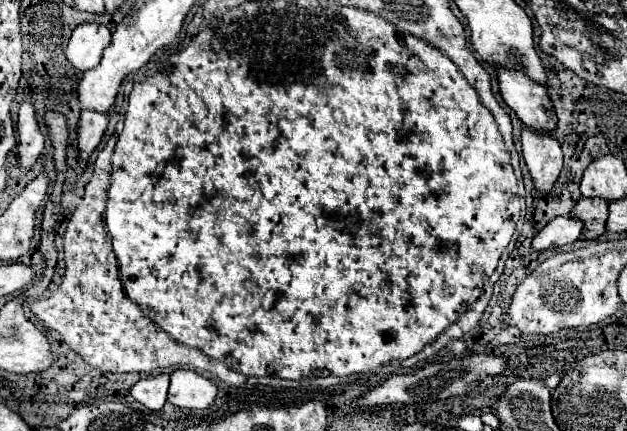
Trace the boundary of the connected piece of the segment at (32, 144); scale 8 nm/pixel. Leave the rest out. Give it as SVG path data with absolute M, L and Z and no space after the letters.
M23 102L19 106L19 122L17 122L17 134L19 134L19 164L23 168L31 168L39 154L43 152L45 144L45 130L37 122L37 114L31 102Z

